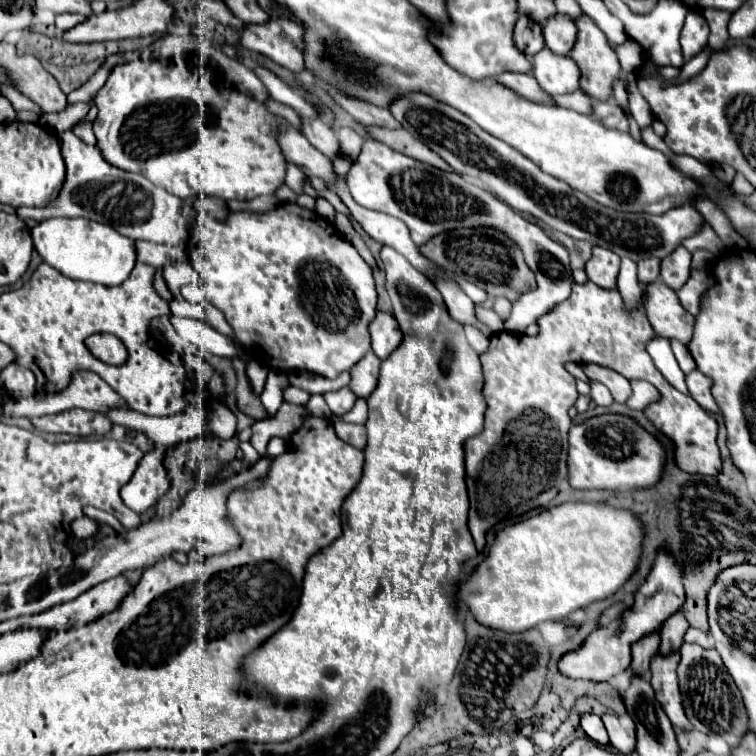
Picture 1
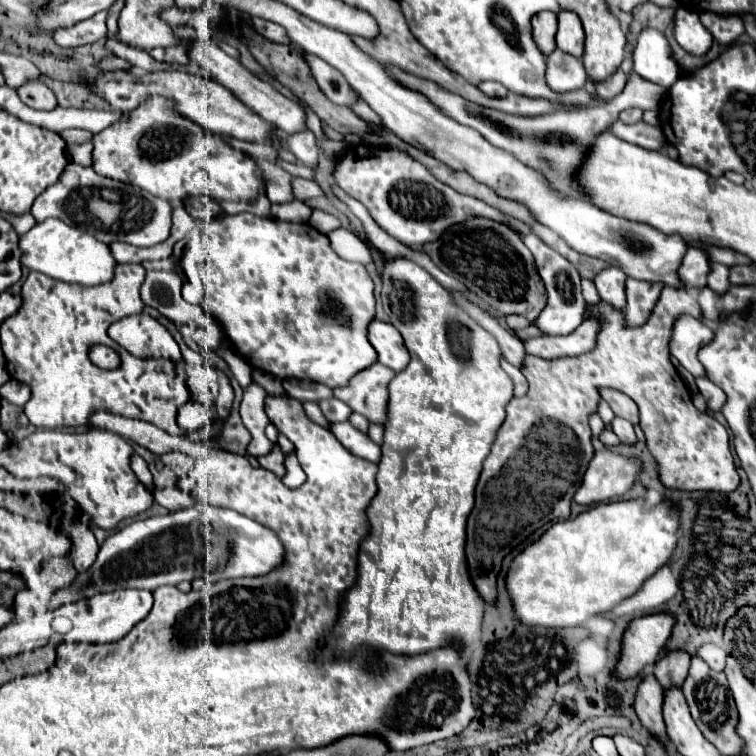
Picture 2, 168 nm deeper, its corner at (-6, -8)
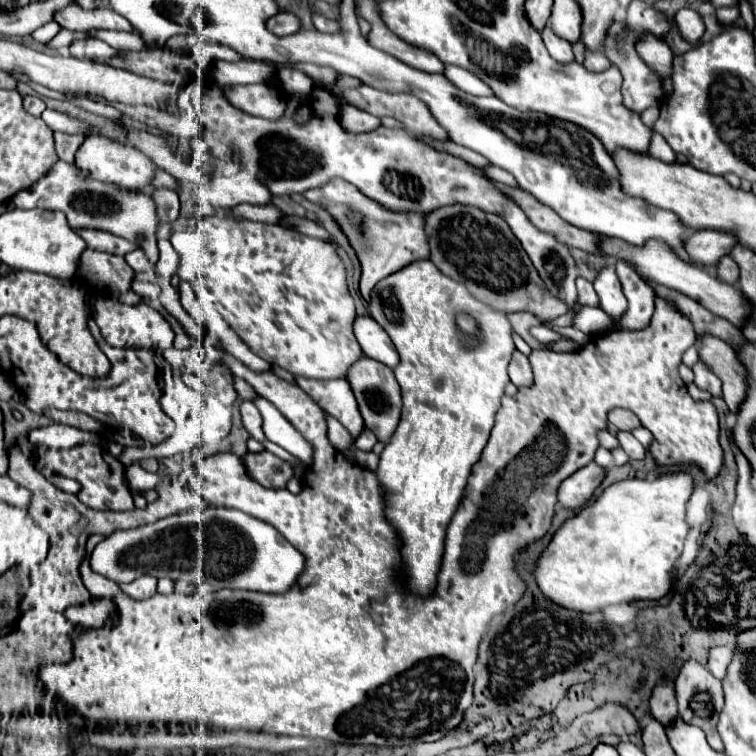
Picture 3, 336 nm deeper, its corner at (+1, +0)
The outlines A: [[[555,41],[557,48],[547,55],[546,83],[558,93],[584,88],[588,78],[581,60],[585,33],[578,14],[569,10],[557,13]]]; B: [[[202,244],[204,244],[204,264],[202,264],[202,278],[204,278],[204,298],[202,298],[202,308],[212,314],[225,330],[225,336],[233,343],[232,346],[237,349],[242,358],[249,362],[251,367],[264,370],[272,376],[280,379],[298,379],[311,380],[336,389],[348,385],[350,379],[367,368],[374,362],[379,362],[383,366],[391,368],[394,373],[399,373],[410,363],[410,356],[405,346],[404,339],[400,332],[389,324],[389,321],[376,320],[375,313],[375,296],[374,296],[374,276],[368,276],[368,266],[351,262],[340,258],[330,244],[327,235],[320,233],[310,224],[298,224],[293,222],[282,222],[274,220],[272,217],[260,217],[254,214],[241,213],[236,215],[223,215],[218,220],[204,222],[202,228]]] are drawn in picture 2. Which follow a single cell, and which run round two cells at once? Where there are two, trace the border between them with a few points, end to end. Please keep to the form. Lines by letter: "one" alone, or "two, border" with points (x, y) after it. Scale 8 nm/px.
A: two, border (557, 46), (559, 49), (580, 58)
B: two, border (374, 319), (367, 325), (366, 337), (376, 353), (377, 361)

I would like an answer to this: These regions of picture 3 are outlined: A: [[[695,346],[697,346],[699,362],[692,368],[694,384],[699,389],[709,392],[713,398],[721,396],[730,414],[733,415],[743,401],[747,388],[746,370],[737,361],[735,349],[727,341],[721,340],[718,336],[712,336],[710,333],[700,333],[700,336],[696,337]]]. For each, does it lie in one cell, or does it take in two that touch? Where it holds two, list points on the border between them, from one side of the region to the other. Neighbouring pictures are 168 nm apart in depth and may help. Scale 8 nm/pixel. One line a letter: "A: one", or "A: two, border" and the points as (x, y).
A: two, border (699, 362), (719, 380), (722, 396)

